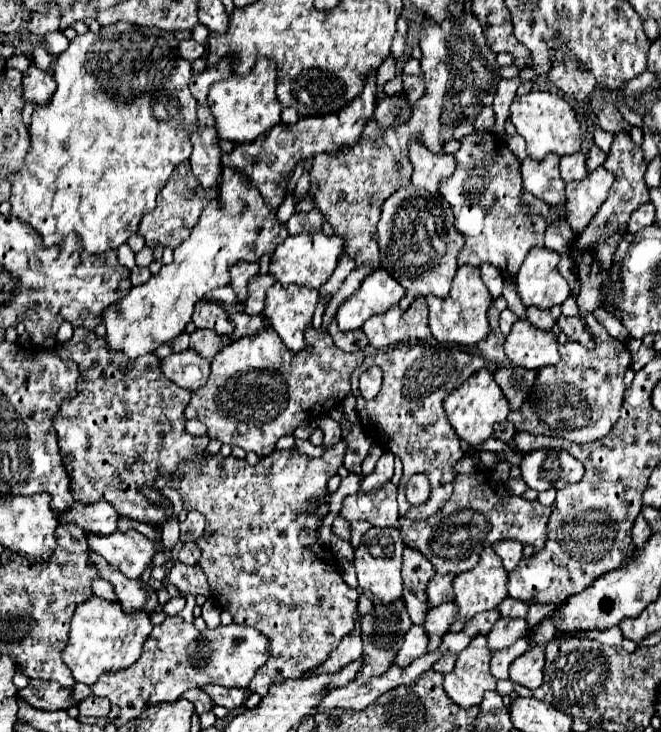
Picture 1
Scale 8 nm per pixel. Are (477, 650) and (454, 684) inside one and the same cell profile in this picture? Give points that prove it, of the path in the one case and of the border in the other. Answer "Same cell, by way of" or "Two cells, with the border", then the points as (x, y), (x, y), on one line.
Same cell, by way of (475, 673), (460, 688)

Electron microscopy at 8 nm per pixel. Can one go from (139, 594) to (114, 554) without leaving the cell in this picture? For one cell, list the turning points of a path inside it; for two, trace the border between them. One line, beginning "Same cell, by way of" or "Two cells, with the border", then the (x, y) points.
Two cells, with the border (88, 549), (94, 550), (94, 553), (101, 554), (110, 565), (117, 566), (127, 578), (141, 579)

